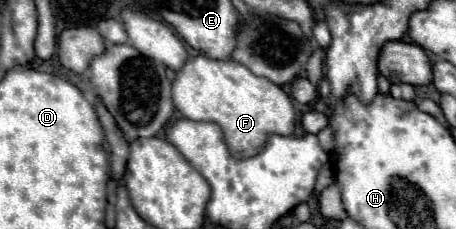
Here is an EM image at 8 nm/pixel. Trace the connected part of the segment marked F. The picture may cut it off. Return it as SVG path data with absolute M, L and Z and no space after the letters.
M202 54L188 58L172 80L174 106L188 120L216 122L222 126L228 148L236 158L256 156L268 134L294 134L296 110L288 94L264 76L254 76L234 60L212 60Z

